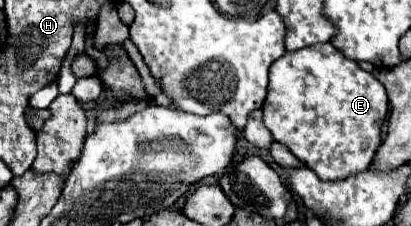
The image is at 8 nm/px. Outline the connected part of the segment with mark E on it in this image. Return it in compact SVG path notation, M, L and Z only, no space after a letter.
M308 45L300 51L294 51L294 53L284 53L278 61L272 63L270 67L270 85L268 85L268 97L264 101L264 125L270 129L270 133L274 135L274 139L282 145L286 145L308 169L312 169L316 175L320 175L320 179L344 179L344 175L356 175L356 171L364 171L370 167L372 159L374 159L374 153L382 141L380 137L380 129L382 129L382 119L386 119L388 115L388 97L386 97L386 89L384 85L368 71L360 69L356 61L348 59L342 55L342 51L338 51L334 45Z

